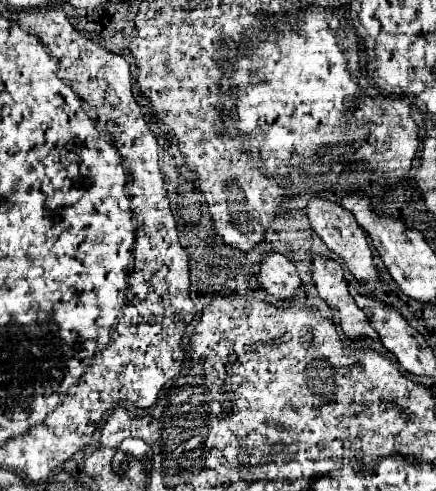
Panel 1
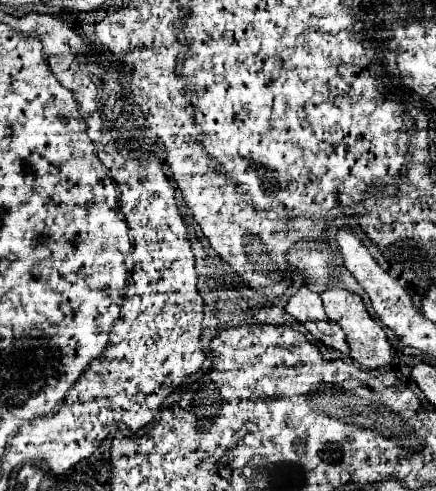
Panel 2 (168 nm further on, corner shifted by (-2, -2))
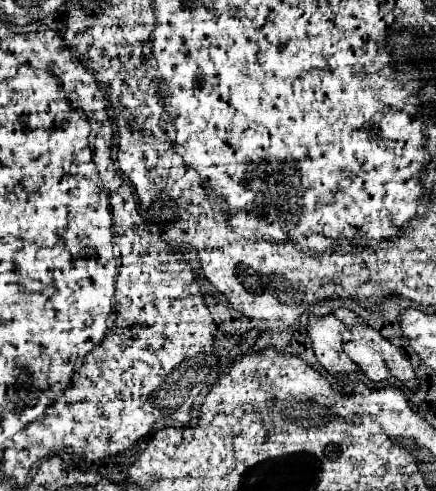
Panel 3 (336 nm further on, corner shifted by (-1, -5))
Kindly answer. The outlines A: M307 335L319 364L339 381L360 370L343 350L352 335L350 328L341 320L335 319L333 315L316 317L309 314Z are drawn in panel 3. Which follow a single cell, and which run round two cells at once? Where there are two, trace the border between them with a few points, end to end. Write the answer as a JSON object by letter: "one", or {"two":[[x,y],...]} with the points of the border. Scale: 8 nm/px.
{"A":"one"}

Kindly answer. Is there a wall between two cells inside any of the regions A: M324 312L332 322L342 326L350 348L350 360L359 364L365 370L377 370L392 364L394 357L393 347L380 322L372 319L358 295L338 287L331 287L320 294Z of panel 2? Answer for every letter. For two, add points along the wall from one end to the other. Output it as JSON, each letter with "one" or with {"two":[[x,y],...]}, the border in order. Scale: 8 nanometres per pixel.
{"A":"one"}

